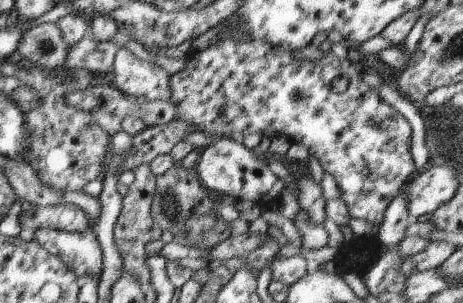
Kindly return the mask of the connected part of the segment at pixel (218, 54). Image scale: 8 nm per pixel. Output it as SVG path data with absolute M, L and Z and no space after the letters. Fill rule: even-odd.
M233 38L213 40L207 48L197 52L189 49L184 59L185 66L169 76L171 94L167 102L173 104L172 120L192 125L195 132L201 132L204 136L238 142L255 133L261 136L267 132L274 136L287 136L291 143L306 148L322 170L333 176L350 218L361 218L371 224L374 222L379 227L387 204L414 174L415 165L409 153L411 127L400 113L379 98L377 89L363 83L360 66L329 53L312 61L298 60L293 53L273 48L265 40ZM335 74L347 76L349 80L343 92L331 90L330 82Z

